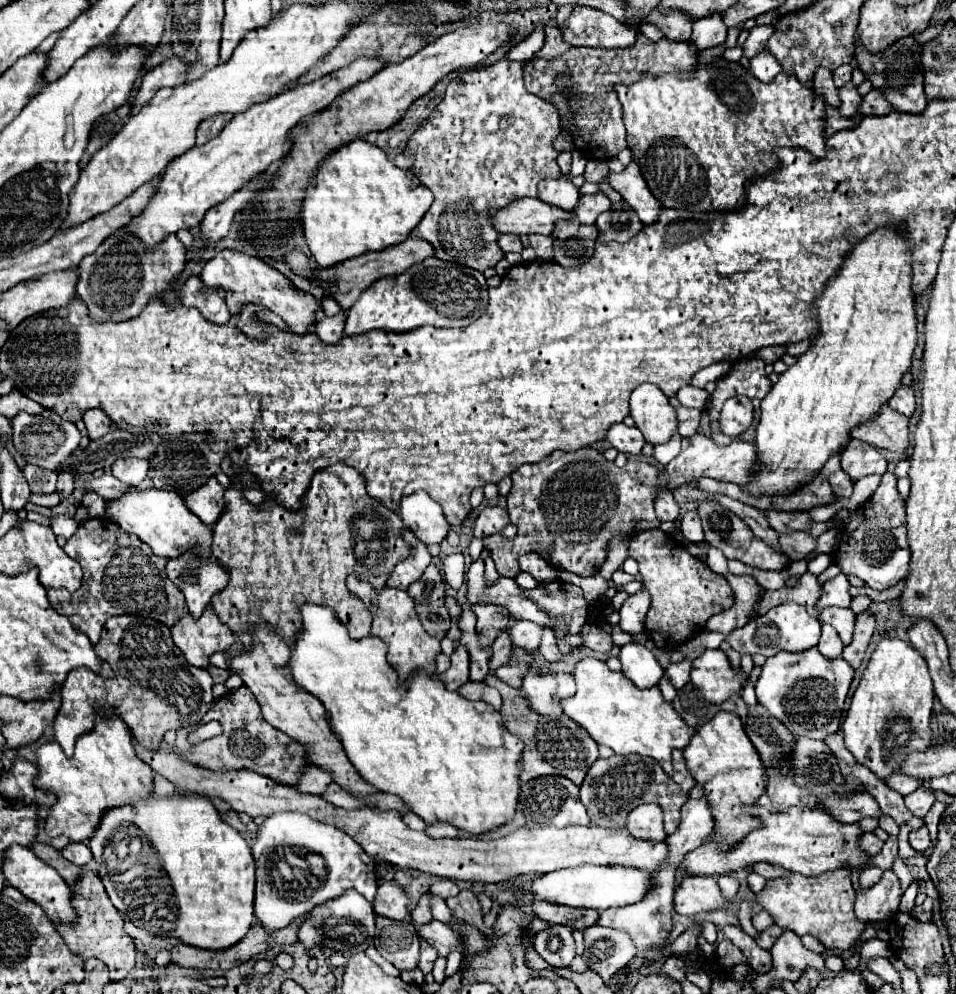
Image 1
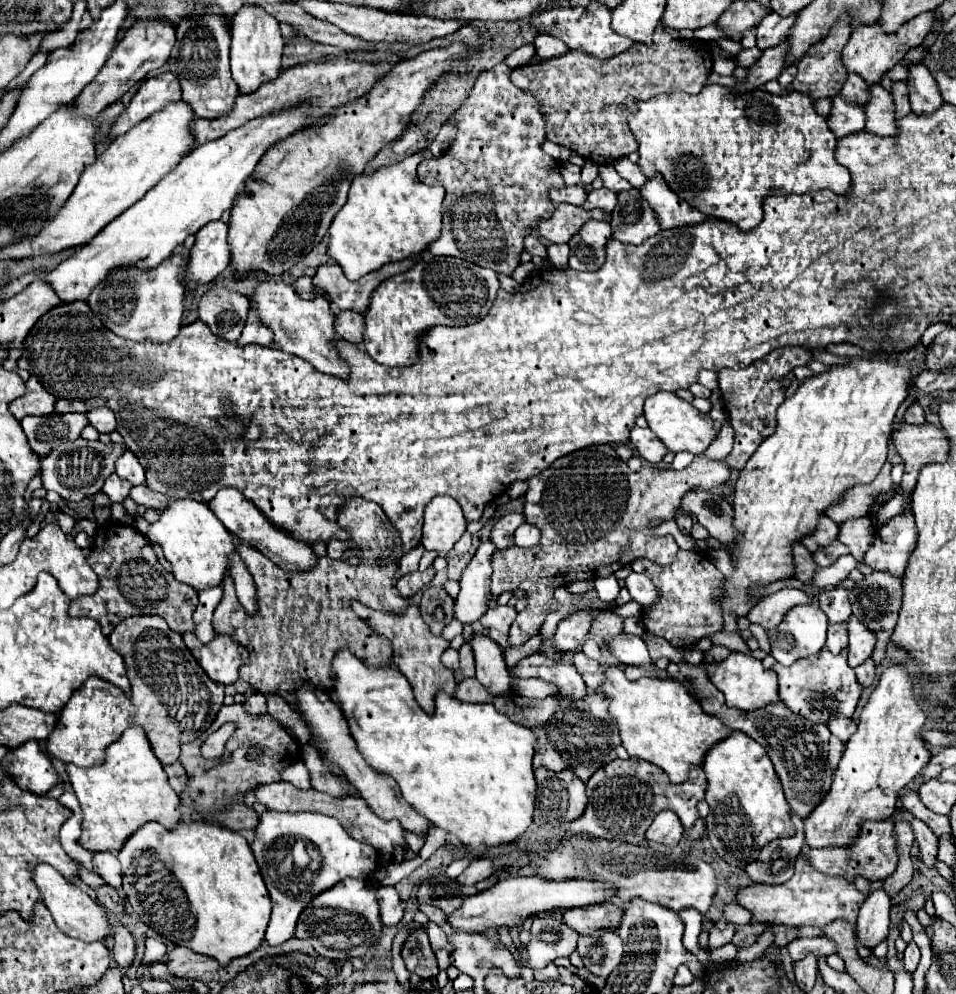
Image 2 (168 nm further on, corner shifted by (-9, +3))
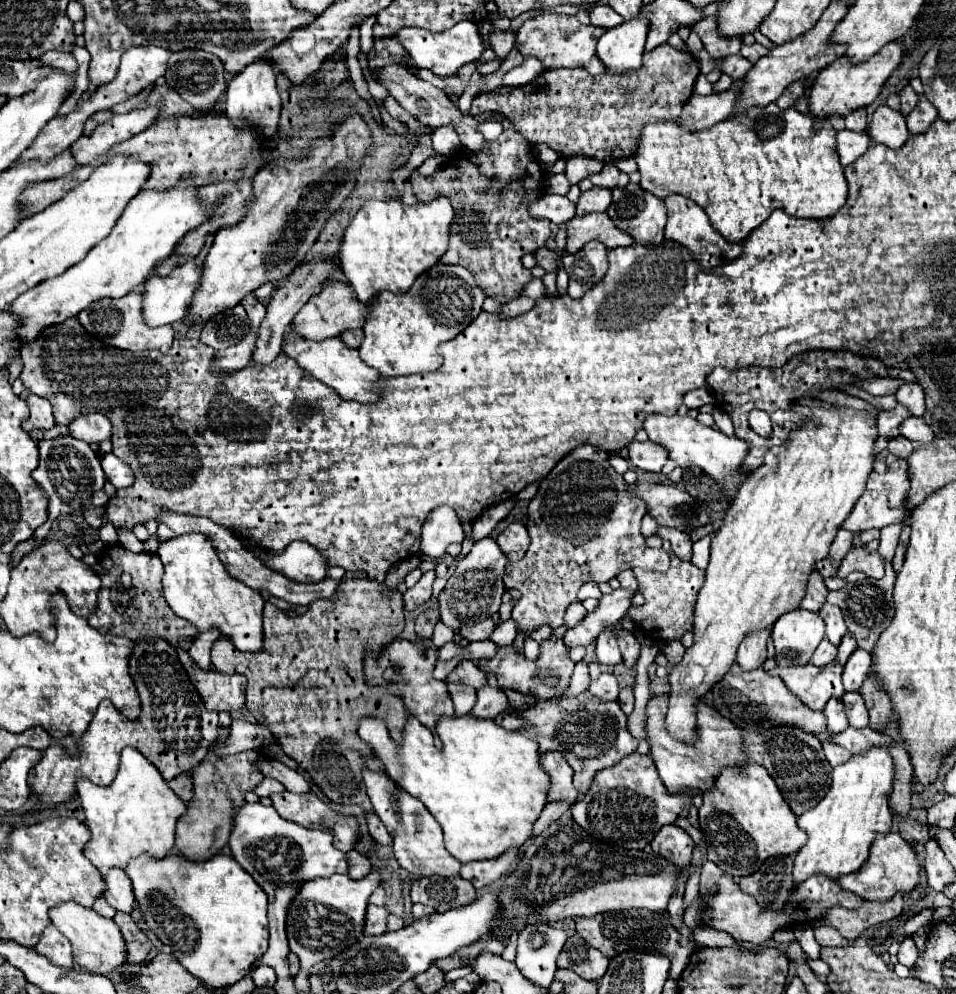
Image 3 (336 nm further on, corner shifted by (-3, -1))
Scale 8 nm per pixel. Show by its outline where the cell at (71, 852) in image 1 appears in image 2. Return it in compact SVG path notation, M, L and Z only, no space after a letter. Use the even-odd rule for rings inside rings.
M112 851L92 853L92 865L94 865L96 873L104 875L104 881L108 885L112 885L116 889L122 885L122 869L120 869L120 863Z

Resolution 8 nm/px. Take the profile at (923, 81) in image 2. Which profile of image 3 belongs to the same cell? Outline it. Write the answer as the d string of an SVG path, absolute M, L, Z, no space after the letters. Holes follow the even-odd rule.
M924 95L920 97L920 103L914 107L914 111L906 117L908 129L912 135L926 133L936 119L938 119L938 111L932 107L932 103L928 103L928 99Z

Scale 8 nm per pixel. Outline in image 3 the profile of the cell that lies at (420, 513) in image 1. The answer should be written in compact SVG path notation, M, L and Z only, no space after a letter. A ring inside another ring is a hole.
M444 505L428 515L422 527L420 551L432 559L440 559L450 543L462 543L464 537L466 535L460 525L460 519L450 507Z

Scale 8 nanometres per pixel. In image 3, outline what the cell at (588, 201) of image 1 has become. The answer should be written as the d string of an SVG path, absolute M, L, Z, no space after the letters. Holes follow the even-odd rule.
M592 187L590 191L584 191L580 195L580 201L576 205L576 215L582 217L582 215L594 213L594 211L606 211L610 207L610 201L612 201L610 189Z

